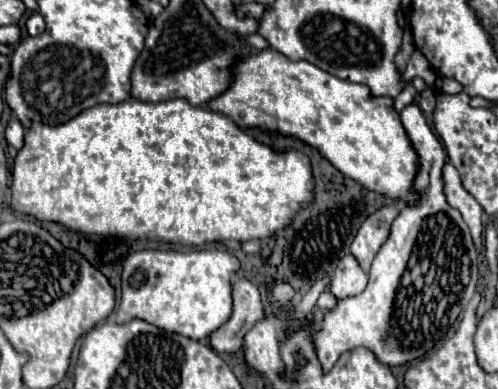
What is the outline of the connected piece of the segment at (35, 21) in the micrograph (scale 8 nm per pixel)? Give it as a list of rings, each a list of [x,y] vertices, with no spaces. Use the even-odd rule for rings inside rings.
[[[32,14],[26,22],[26,28],[28,28],[28,34],[30,36],[40,36],[44,32],[44,18],[40,14]]]

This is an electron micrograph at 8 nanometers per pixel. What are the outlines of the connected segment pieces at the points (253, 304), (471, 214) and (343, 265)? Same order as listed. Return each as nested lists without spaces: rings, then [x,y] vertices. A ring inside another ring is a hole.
[[[246,278],[234,280],[232,298],[234,298],[232,316],[210,336],[210,344],[216,352],[238,352],[242,348],[244,334],[254,326],[256,320],[264,316],[260,292],[250,280]]]
[[[452,164],[444,166],[444,184],[446,184],[446,198],[450,202],[452,208],[456,208],[464,222],[468,224],[472,238],[476,242],[476,246],[482,246],[482,206],[462,188],[460,184],[460,176],[456,172],[456,168]]]
[[[346,254],[332,274],[330,292],[340,300],[360,294],[366,288],[366,284],[368,284],[366,272],[360,270],[360,264],[356,262],[356,258],[352,258],[352,254]]]

